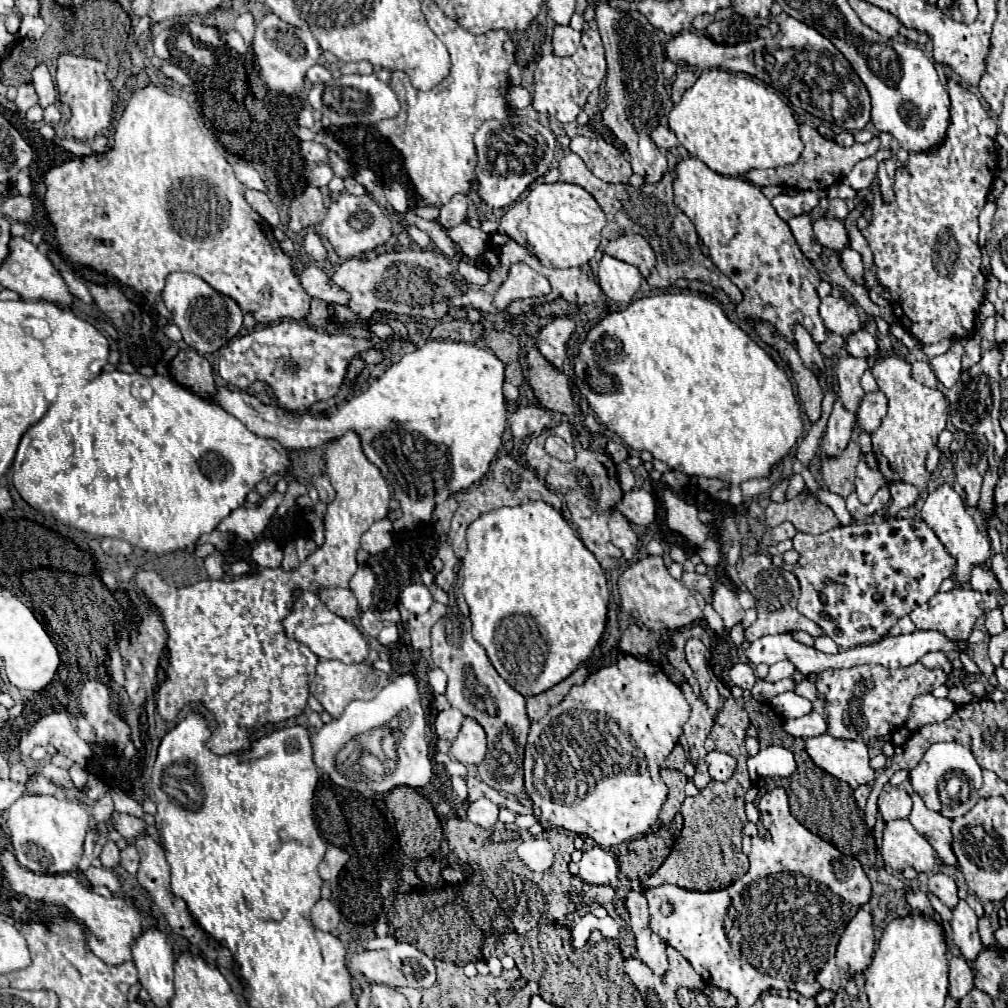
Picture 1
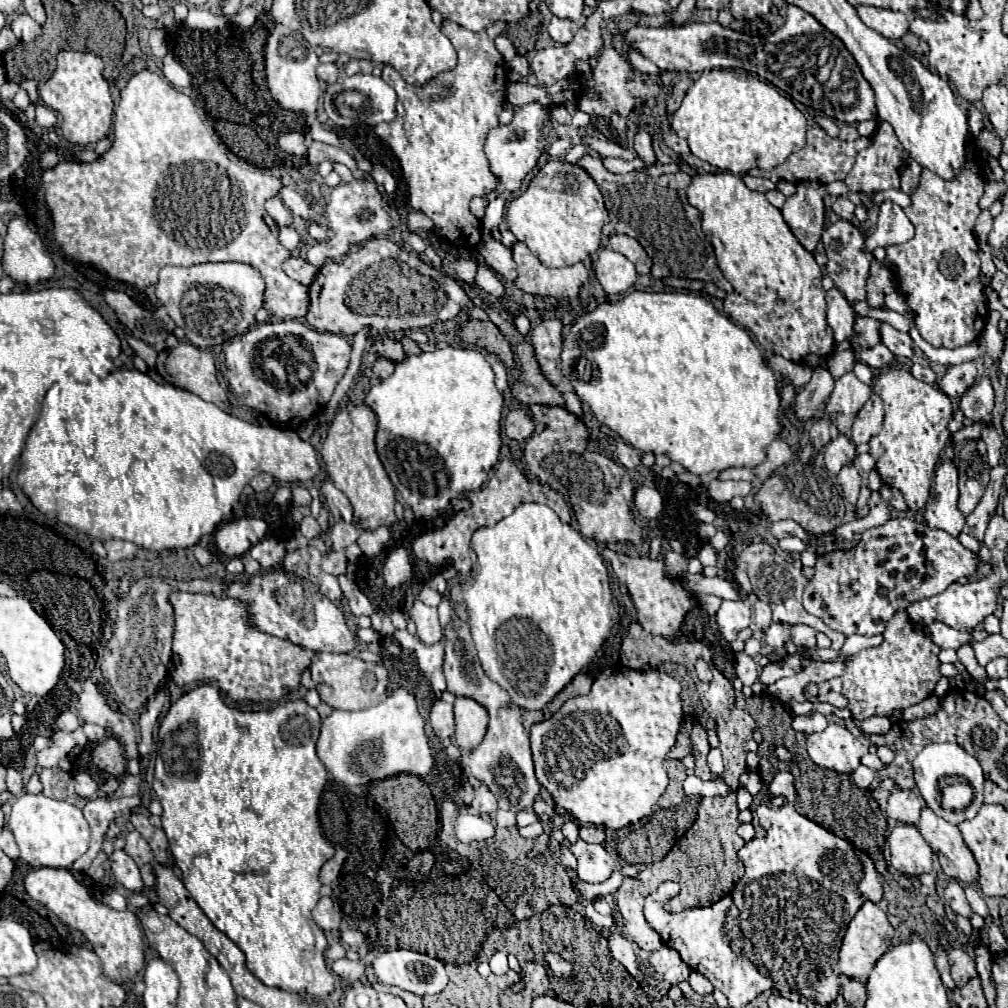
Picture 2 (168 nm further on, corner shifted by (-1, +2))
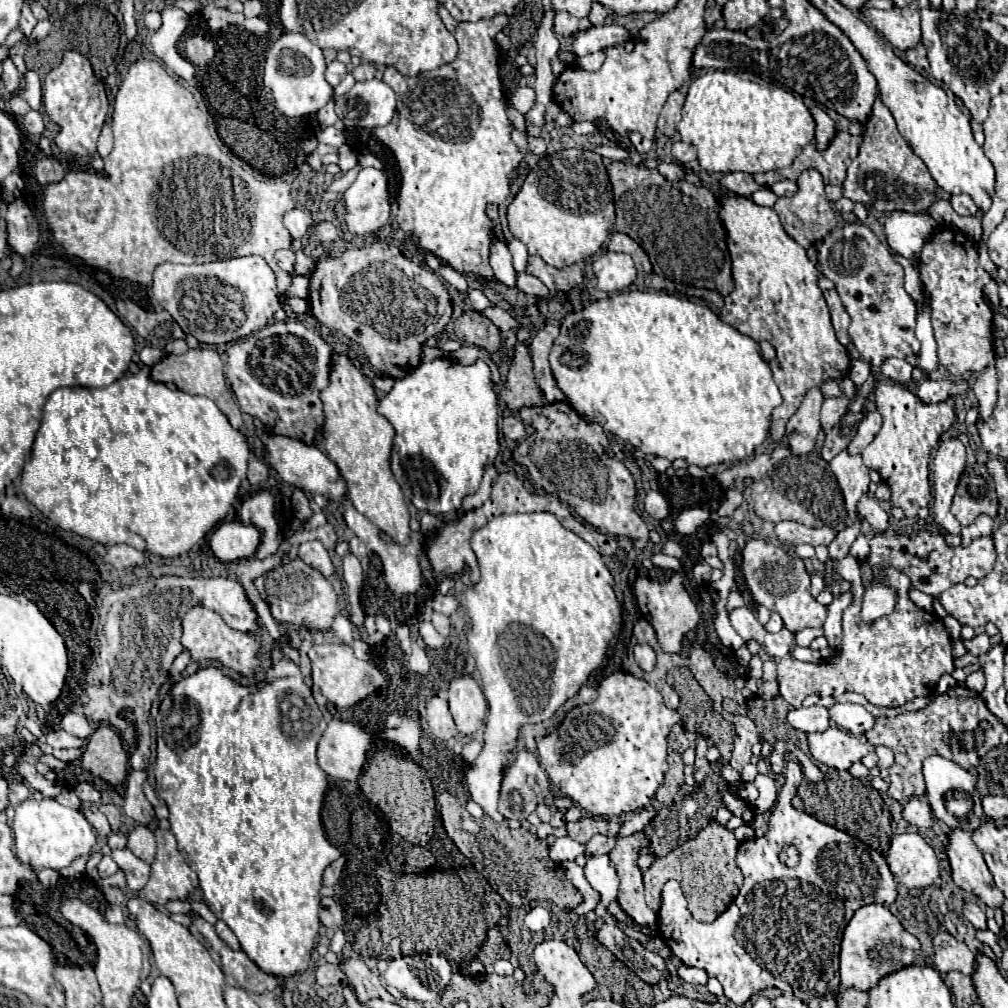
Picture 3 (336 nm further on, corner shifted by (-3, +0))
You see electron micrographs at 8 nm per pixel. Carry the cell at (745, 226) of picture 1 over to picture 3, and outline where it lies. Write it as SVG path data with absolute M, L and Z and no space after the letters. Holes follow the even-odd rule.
M728 196L720 202L720 218L728 230L728 250L732 258L734 278L734 292L724 298L720 318L754 340L768 340L776 350L776 358L770 362L770 368L784 402L772 412L770 438L774 444L780 444L790 416L798 410L810 388L822 390L824 398L844 396L840 380L850 370L850 356L846 348L836 340L826 300L822 296L822 290L818 288L818 268L808 260L806 250L784 232L778 214L772 208L754 204L750 198Z

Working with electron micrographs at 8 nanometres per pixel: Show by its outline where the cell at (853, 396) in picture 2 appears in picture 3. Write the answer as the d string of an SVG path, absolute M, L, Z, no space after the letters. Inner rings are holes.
M828 398L828 400L824 400L822 412L820 412L822 430L828 432L840 420L840 416L848 410L848 406L850 406L848 398Z

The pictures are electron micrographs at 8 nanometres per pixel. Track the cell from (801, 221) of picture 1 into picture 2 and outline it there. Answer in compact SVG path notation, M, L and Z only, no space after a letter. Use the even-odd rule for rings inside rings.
M798 182L796 194L790 196L782 208L786 224L808 252L814 252L824 230L824 202L820 186L820 182Z

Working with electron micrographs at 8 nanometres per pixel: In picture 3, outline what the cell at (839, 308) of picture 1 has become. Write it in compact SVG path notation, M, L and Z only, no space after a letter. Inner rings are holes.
M826 290L826 292L824 292L824 298L826 298L826 302L828 302L828 308L830 308L830 314L832 314L832 324L834 324L834 330L836 330L838 340L840 340L844 346L850 344L850 336L848 336L850 316L848 316L848 312L844 310L838 292L836 292L836 290Z

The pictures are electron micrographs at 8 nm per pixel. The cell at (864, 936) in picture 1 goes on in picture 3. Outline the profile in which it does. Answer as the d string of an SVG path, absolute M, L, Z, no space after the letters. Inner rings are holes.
M868 904L854 912L854 916L850 918L840 948L842 986L868 992L878 984L878 980L882 980L882 976L914 964L916 956L920 954L920 940L906 932L900 920L888 908L884 908L882 904Z

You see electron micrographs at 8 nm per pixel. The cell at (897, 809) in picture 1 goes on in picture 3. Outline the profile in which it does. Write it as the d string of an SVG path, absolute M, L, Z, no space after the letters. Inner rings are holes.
M910 798L908 804L904 806L902 816L910 822L916 824L918 828L930 828L936 824L936 818L932 814L932 808L926 798Z

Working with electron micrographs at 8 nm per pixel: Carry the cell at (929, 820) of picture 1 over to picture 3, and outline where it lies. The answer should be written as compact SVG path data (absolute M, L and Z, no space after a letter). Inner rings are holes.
M954 830L948 842L948 858L952 864L952 880L966 892L978 896L986 906L1000 908L1004 894L996 888L982 852L964 830Z

